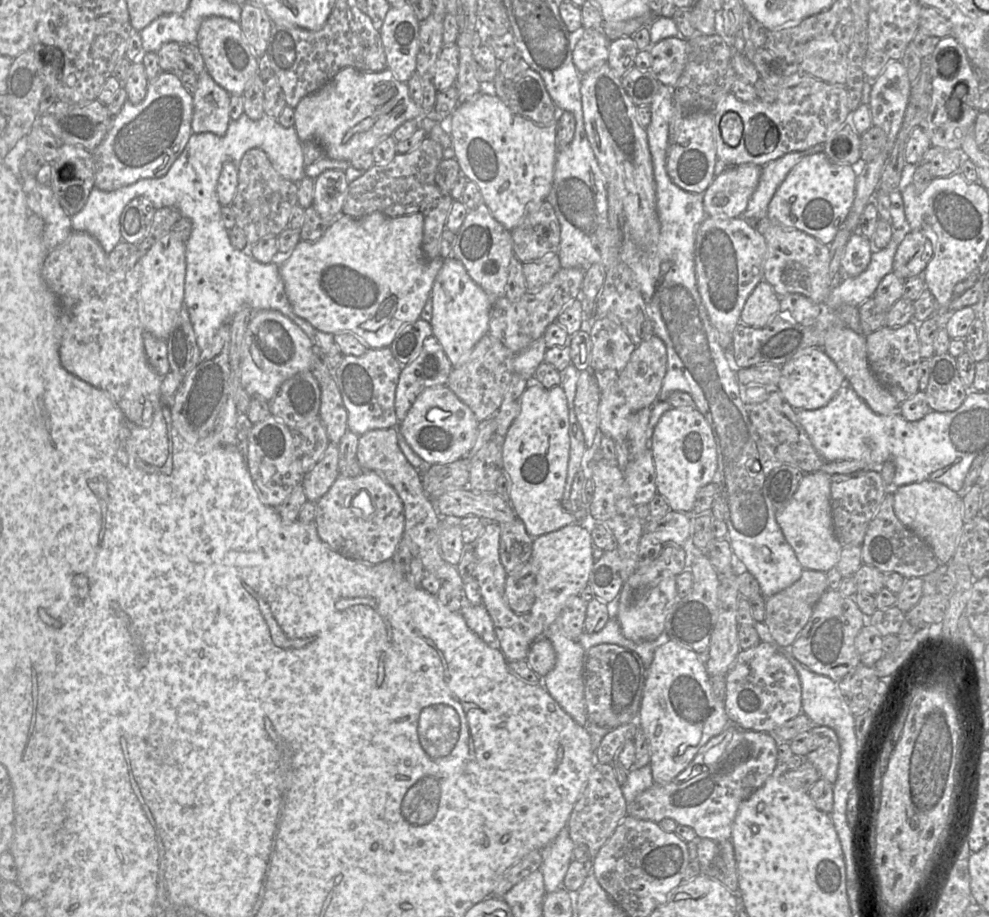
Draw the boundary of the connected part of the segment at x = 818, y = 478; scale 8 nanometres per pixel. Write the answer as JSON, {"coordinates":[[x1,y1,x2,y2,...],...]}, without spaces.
{"coordinates":[[821,471,804,474,798,488,786,506,775,512,775,517,786,540,793,548,800,564,806,570,828,572,834,568,842,545,834,533,831,514,831,480]]}

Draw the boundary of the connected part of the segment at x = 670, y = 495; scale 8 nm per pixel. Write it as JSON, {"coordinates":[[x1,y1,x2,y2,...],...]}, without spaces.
{"coordinates":[[695,406,672,407,656,424,650,450,656,470,657,492,668,502,670,510,688,514,693,510,699,490,717,478,717,446,711,427]]}

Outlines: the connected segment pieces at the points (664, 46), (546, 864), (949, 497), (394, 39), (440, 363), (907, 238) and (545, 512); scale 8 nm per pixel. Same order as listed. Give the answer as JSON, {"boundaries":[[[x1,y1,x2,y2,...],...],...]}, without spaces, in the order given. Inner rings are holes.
{"boundaries":[[[680,35,651,44,648,50,652,57,651,70,658,81,673,88,687,62,687,39]],[[566,824,555,839,542,849,540,871,544,877,546,893,563,888,565,874,573,860,574,847]],[[934,481,902,485,894,491,894,513,906,528,930,546,940,564,951,561,964,525,960,493]],[[408,3,389,8,379,29,387,68,400,82,406,83,416,72,419,49,419,21]],[[433,335,427,337,419,355,406,366,402,366,395,394,398,421,405,419,416,398,426,388,447,385,452,368,436,337]],[[908,231,898,245,893,261,893,272,907,280,921,276,933,256,931,235]],[[529,379,521,410,504,437,503,472,510,480,510,503,532,537,577,523,562,506,570,454,569,410,562,386,545,387]]]}

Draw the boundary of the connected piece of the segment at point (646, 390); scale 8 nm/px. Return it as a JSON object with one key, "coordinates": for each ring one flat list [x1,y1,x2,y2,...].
{"coordinates":[[653,334,636,346,617,380,610,382,604,390,601,390,599,422,602,434,614,440,625,439,630,426,630,417,642,408,651,408,658,400,666,371,666,346,658,336]]}

